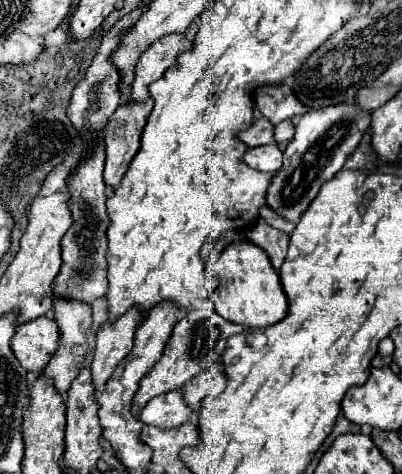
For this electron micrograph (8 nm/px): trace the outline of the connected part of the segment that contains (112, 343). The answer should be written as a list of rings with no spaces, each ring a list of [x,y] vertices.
[[[127,313],[127,317],[119,317],[119,321],[115,321],[115,325],[105,323],[99,329],[95,357],[91,363],[93,385],[95,385],[97,393],[103,391],[107,377],[111,377],[115,367],[131,351],[135,329],[139,327],[141,321],[143,321],[143,317],[135,317],[135,313]]]

